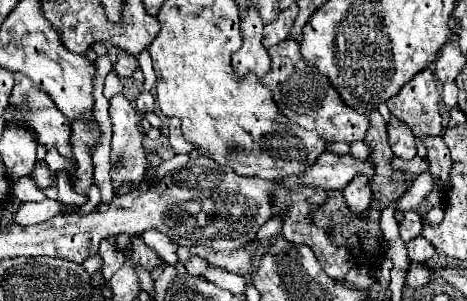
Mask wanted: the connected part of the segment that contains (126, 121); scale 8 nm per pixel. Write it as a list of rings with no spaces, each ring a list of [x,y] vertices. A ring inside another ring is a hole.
[[[116,94],[110,100],[110,118],[114,126],[112,136],[112,162],[120,168],[114,168],[110,172],[114,188],[118,188],[124,182],[138,184],[144,178],[144,172],[148,168],[146,152],[142,146],[142,128],[136,116],[136,108],[132,102],[126,100],[124,94]]]

